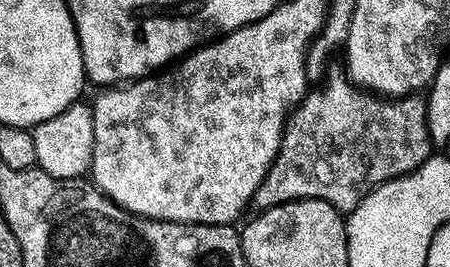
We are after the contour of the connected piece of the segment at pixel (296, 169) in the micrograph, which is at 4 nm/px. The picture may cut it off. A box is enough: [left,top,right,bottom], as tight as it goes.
[251,69,434,212]

